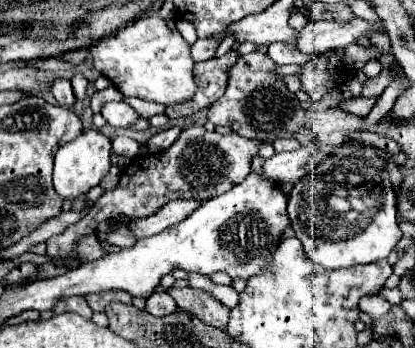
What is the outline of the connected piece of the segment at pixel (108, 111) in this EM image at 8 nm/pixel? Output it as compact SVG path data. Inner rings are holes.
M106 101L100 113L112 127L128 127L138 117L138 113L124 101Z

